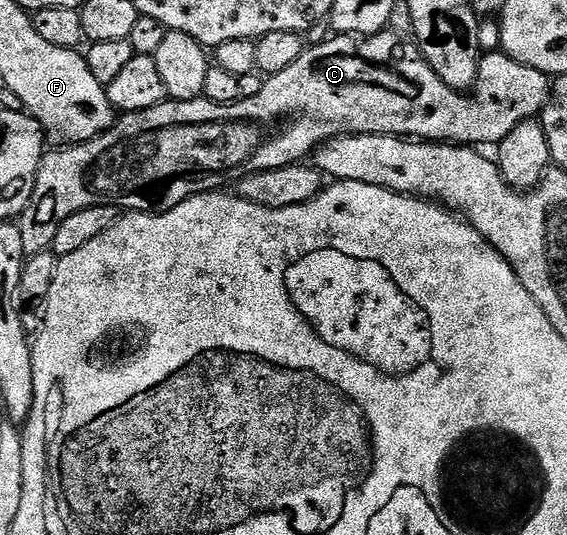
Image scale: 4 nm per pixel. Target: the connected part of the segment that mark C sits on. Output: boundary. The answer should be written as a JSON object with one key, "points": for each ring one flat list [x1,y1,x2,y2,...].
{"points":[[387,28,381,30,379,34,371,34,369,36,338,34,333,37,328,39,327,42,320,43,319,46,312,47,311,50,310,47,303,49,302,55,292,64,288,64,288,68,284,68,284,72,269,75,263,81,260,92,256,92,256,96,242,98,237,102,230,102,226,106,209,102,204,96,193,98,187,102,167,100,161,102,159,106,153,106,147,110,122,114,113,126,110,126,104,133,98,135,97,138,77,144,66,144,61,148,54,148,58,150,52,151,53,149,51,149,49,152,43,153,42,163,36,176,34,191,18,222,20,236,24,239,24,253,27,256,47,253,53,247,56,240,56,232,60,228,60,224,64,224,64,220,68,220,68,216,72,216,72,212,80,212,84,208,92,208,93,206,115,205,126,212,163,214,197,194,209,194,221,191,225,187,222,186,225,182,236,184,241,178,249,174,305,163,318,147,323,146,328,140,339,138,345,134,396,134,405,136,411,140,433,140,438,144,465,144,471,148,486,148,482,146,494,148,497,147,499,142,504,140,504,136,508,136,508,132,512,132,512,128,524,124,529,118,538,118,542,113,542,109,546,106,546,102,550,99,551,75,540,72,528,64,520,64,520,60,516,60,511,54,505,52,483,53,478,60,478,78,474,82,473,90,463,92,448,88,448,84,444,84,444,80,440,80,440,76,436,76,436,72,432,72,430,65,422,59,422,54,418,51,417,45,410,40,405,42,402,39,405,37,393,29]]}

